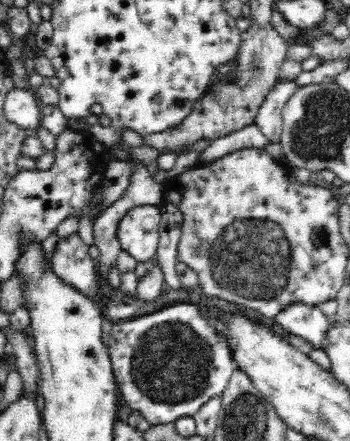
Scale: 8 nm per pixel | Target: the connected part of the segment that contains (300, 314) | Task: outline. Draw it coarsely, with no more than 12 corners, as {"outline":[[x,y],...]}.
{"outline":[[294,304],[278,326],[325,352],[331,320],[318,306]]}

